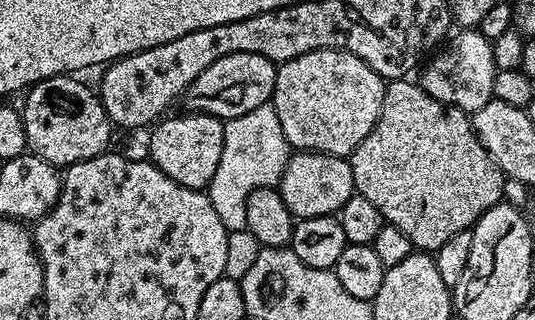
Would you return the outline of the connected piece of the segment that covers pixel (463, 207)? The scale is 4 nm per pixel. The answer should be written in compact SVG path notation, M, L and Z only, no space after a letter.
M407 78L394 79L385 86L382 113L378 117L374 129L366 137L366 141L362 141L362 145L358 145L358 149L352 151L350 162L354 173L355 194L366 197L366 201L372 202L378 208L378 213L382 213L385 223L402 229L402 233L406 233L406 237L410 237L413 248L419 249L424 253L434 253L442 245L446 245L446 241L450 241L450 237L475 227L482 217L482 213L486 213L486 209L490 209L495 203L503 200L506 176L501 171L500 166L490 157L490 153L486 153L482 141L478 141L476 131L472 127L472 120L467 114L456 107L451 107L450 104L436 101L434 97L430 97L429 93L423 91L419 82L408 82Z

